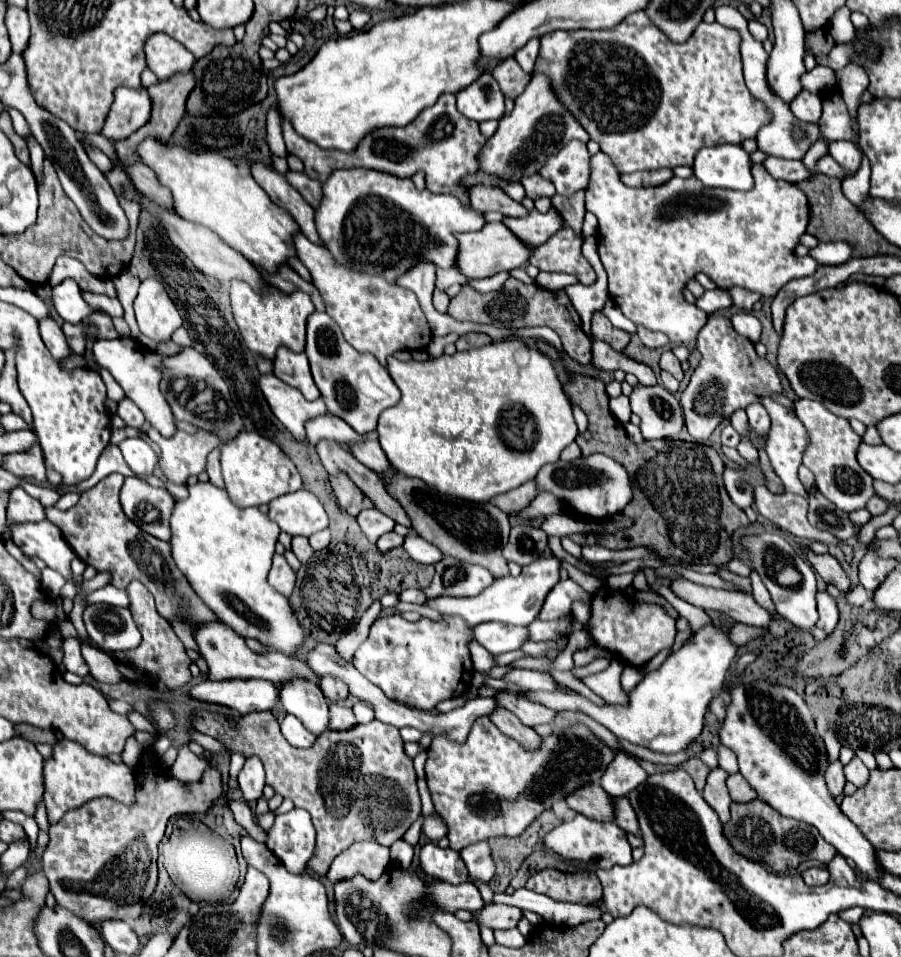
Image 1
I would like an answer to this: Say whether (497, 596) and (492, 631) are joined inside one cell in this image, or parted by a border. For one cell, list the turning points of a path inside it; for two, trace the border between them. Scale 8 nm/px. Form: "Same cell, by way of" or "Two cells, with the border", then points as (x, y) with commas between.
Two cells, with the border (472, 627), (477, 626), (477, 624), (482, 624), (483, 622), (490, 621), (521, 625), (527, 627)

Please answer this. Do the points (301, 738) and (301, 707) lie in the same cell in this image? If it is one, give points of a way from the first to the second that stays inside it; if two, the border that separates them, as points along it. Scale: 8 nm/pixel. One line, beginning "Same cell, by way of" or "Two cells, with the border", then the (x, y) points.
Two cells, with the border (288, 713), (292, 714), (293, 716), (296, 716), (316, 737)

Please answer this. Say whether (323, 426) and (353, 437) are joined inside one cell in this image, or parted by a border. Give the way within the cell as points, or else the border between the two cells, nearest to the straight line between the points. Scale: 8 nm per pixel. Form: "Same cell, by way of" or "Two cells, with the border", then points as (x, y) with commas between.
Same cell, by way of (338, 432)

